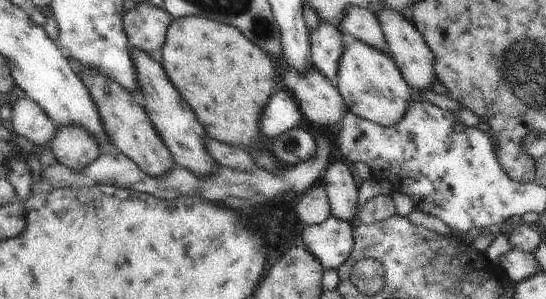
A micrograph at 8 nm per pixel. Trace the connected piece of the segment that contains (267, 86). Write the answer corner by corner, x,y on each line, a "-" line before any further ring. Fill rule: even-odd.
206,16
175,18
166,32
159,60
178,93
194,109
207,136
244,149
263,142
258,120
274,91
276,64
236,27

